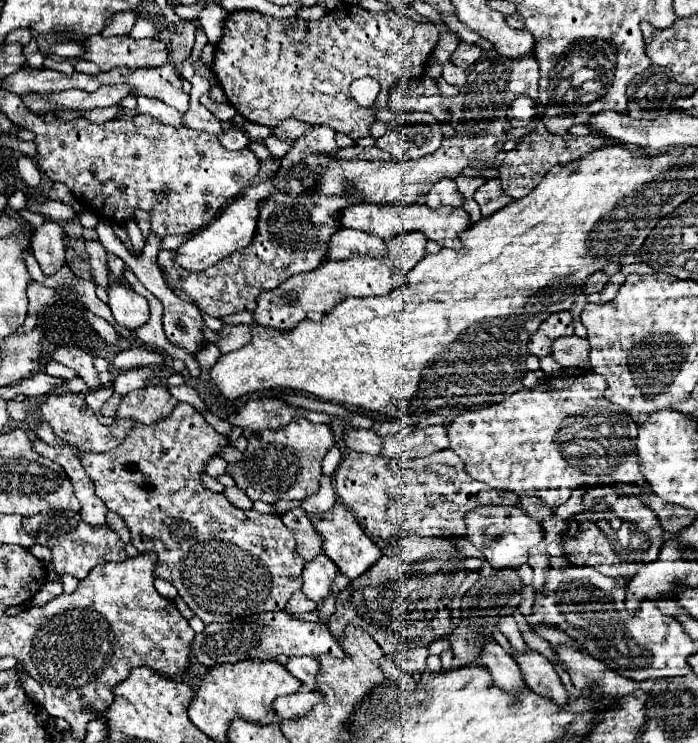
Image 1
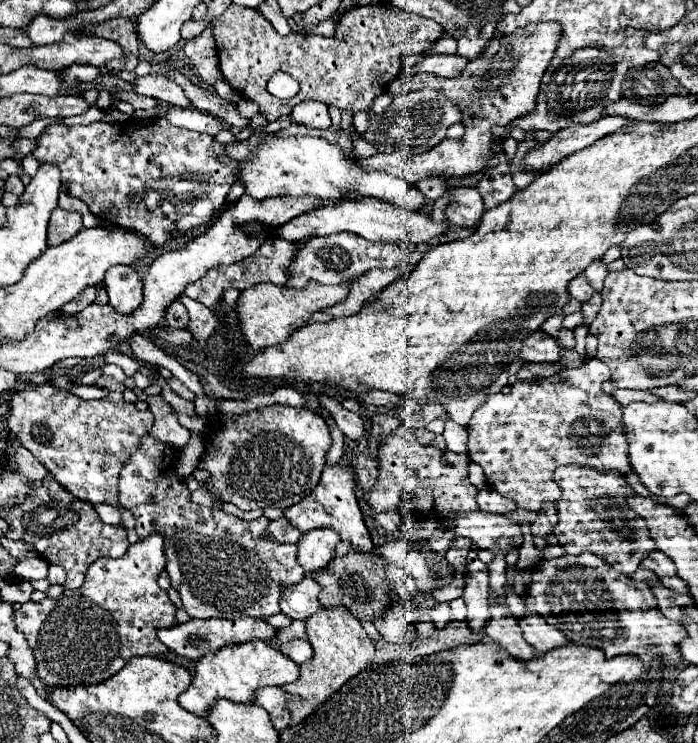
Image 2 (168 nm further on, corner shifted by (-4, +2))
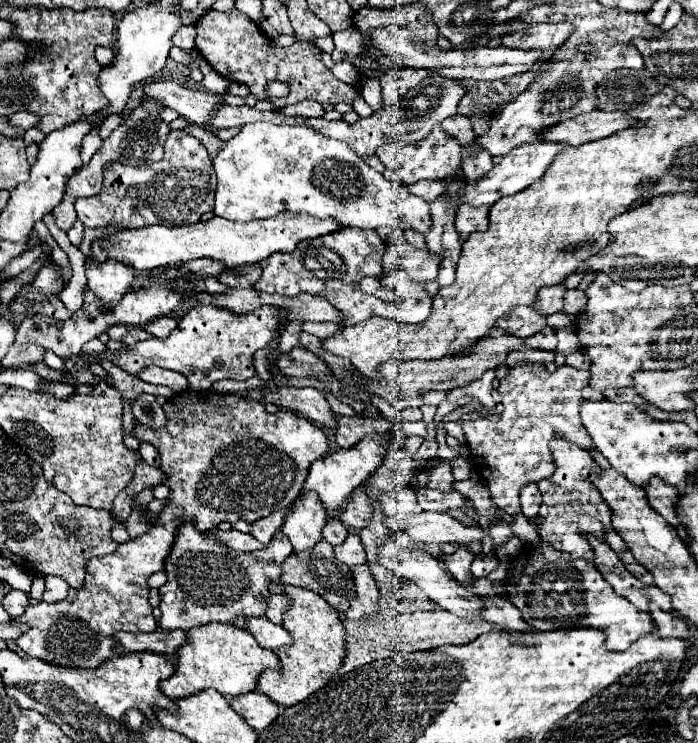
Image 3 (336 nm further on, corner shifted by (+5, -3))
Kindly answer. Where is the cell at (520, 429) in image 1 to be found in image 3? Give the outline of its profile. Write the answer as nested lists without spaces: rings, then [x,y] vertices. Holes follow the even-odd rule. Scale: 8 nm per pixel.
[[[520,362],[508,370],[498,386],[504,404],[502,416],[496,422],[462,422],[474,464],[500,510],[508,514],[520,512],[520,488],[528,482],[540,482],[554,472],[548,448],[550,436],[560,434],[582,448],[592,444],[578,414],[582,388],[588,382],[590,372],[584,370],[560,366],[552,374],[542,362]]]

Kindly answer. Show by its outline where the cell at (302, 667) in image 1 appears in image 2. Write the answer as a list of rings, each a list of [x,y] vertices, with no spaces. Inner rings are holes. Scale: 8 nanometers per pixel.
[[[303,639],[287,641],[287,643],[281,647],[281,653],[287,655],[289,659],[293,659],[297,665],[303,665],[303,661],[309,661],[309,659],[313,657],[313,649],[311,649],[309,641],[303,641]]]

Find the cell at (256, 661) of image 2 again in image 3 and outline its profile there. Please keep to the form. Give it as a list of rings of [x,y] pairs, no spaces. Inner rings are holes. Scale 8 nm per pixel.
[[[204,624],[196,630],[188,630],[188,642],[176,652],[176,672],[160,682],[160,690],[170,698],[186,698],[206,688],[216,688],[226,696],[238,696],[256,688],[262,670],[280,670],[280,660],[272,650],[264,650],[248,630],[236,628],[234,624]]]

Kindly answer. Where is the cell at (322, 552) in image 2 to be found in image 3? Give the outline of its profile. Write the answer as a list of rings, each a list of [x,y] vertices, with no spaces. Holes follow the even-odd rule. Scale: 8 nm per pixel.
[[[302,490],[300,498],[296,498],[296,504],[292,504],[292,510],[284,518],[282,532],[292,542],[294,552],[300,552],[312,548],[316,542],[322,540],[324,524],[326,524],[326,510],[320,498],[316,498],[312,490],[308,490],[308,494],[304,494]]]

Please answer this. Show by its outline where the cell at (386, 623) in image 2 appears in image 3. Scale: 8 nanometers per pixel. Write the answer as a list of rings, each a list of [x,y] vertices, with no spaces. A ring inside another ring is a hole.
[[[366,564],[354,566],[352,576],[354,576],[354,584],[356,584],[356,598],[352,600],[352,604],[346,612],[346,618],[368,616],[370,612],[374,612],[374,608],[378,608],[378,598],[380,598],[378,586]]]

